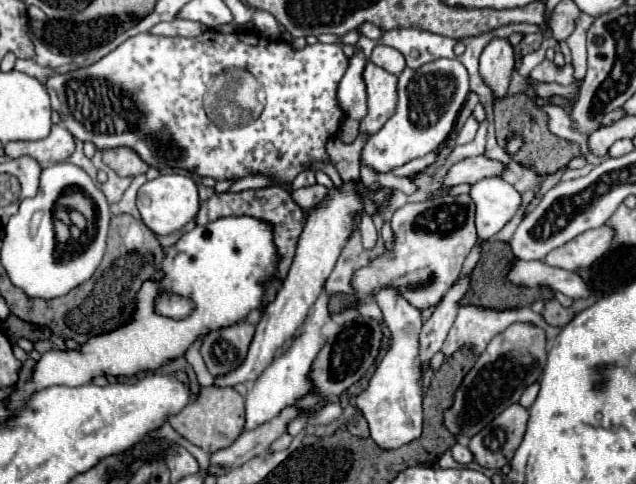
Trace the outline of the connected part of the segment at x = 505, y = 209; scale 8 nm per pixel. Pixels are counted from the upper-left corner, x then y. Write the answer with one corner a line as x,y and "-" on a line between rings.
484,178
470,190
476,202
476,228
478,240
494,236
502,230
522,206
522,194
502,178

